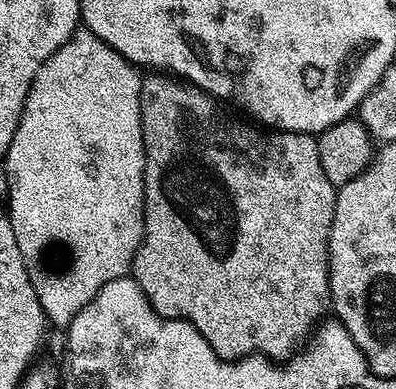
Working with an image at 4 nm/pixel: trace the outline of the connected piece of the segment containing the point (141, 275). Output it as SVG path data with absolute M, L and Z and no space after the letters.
M149 74L142 79L139 110L145 147L145 233L133 259L131 276L143 290L149 305L160 316L191 322L191 326L195 326L195 330L207 338L211 350L215 350L220 360L242 360L245 356L258 355L274 362L284 362L306 347L315 329L327 316L325 308L327 312L330 303L329 235L335 218L337 188L327 182L327 174L323 174L316 135L277 130L264 132L252 123L249 125L241 120L232 120L220 107L224 108L208 92L170 75Z

